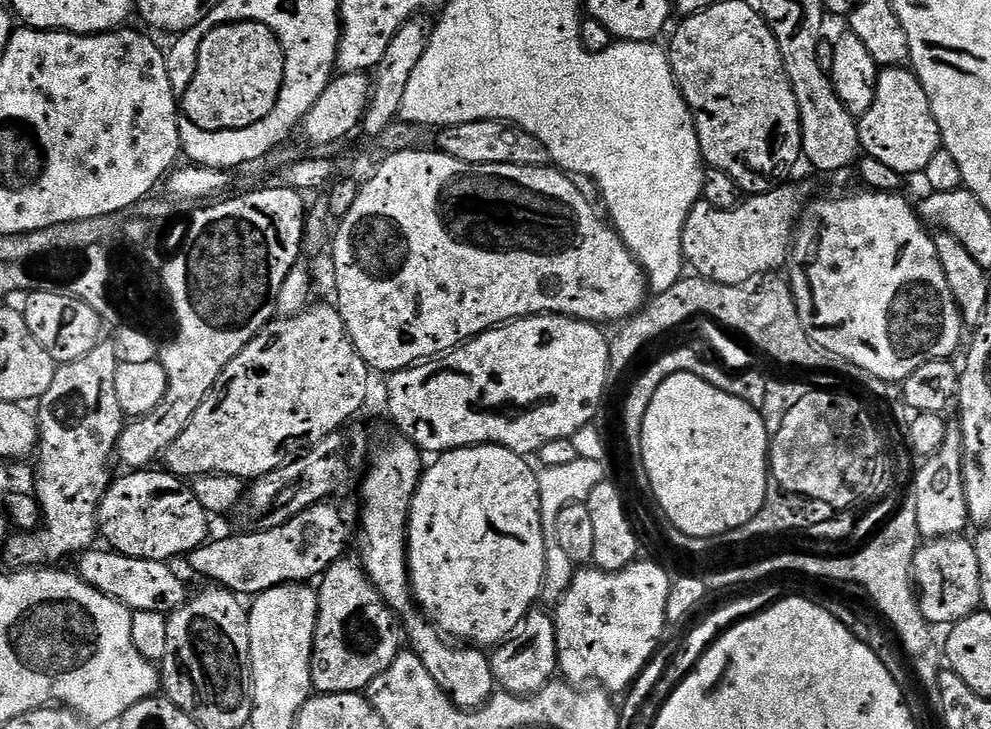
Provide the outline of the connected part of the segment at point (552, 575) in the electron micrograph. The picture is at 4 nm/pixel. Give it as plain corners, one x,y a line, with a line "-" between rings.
578,459
568,463
566,466
541,467
536,472
538,478
538,494
540,495
540,513
544,523
544,541
546,542
546,570
544,571
544,591
545,597
549,596
552,602
559,601
566,589
572,585
574,566
570,562
570,557
558,546
558,534
556,533
556,523
558,514
566,510
566,506
571,504
583,504
588,499
590,490
594,486
605,483
605,465
599,460

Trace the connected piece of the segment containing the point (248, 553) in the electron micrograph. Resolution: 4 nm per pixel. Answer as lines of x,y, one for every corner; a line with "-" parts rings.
321,502
310,506
276,528
252,530
256,532
228,536
225,540
209,539
189,553
186,562
198,575
208,579
205,581
228,588
241,598
255,598
283,584
315,581
334,561
347,553
344,551
348,548
348,539
351,536
353,539
358,524
355,511
332,503

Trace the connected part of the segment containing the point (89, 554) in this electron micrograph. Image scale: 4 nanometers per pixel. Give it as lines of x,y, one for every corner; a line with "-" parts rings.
89,550
83,553
78,560
80,579
85,580
90,586
94,586
94,590
122,602
133,612
154,610
155,612
171,614
185,603
184,584
168,569
169,565
165,561
126,557
113,550
96,551

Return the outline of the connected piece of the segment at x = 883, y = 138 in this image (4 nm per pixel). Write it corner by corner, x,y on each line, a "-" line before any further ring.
904,66
881,71
876,79
874,102
870,102
870,110
859,117
858,127
861,149
905,178
911,177
911,172
923,173
926,162
930,162
942,146
926,90
916,73

